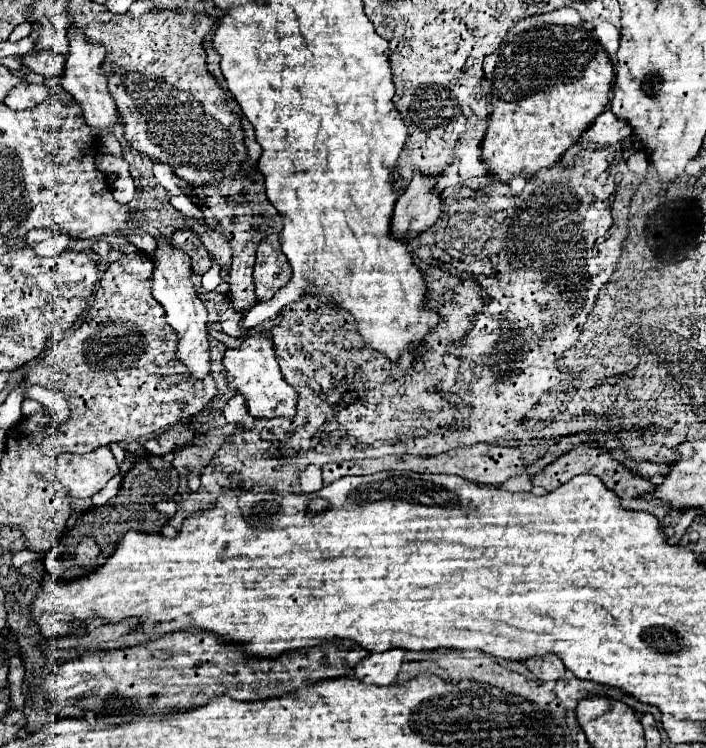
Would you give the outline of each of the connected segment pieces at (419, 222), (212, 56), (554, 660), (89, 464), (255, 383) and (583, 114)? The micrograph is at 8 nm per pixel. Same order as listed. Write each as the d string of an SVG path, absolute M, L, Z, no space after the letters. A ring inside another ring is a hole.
M414 174L412 182L400 194L394 208L392 234L396 238L412 240L416 234L428 230L438 220L442 212L440 192L436 192L438 178L438 174Z
M208 34L208 36L206 36L206 40L204 40L204 48L206 48L206 54L208 54L208 70L218 78L220 86L226 90L226 82L224 82L222 72L220 72L220 58L218 58L216 50L210 46L210 34Z
M546 654L546 658L528 658L524 664L542 682L560 680L566 672L566 666L562 666L562 660L556 654Z
M102 446L88 454L58 454L54 476L58 482L68 488L70 500L92 498L104 484L118 474L118 464L110 448Z
M254 334L254 340L246 340L244 348L226 350L222 366L228 376L228 388L234 394L244 396L250 416L254 418L294 418L298 394L284 380L280 366L276 362L276 356L274 356L272 342L264 334Z
M560 8L560 10L554 10L554 12L548 12L548 14L540 14L540 16L532 16L532 18L526 18L522 22L518 22L510 34L504 38L504 42L498 46L498 50L490 56L484 58L484 74L486 74L486 80L490 82L492 90L492 114L490 114L490 122L488 122L488 130L484 134L484 140L482 140L482 160L486 166L490 166L490 176L498 178L500 182L508 184L512 176L534 176L538 170L542 168L550 168L572 144L576 144L580 140L580 134L586 130L586 126L590 126L590 122L594 122L594 118L606 110L606 104L610 100L610 88L612 88L612 80L614 80L614 68L604 52L604 48L598 44L598 40L594 38L592 32L586 32L582 28L582 20L580 20L580 14L572 8Z

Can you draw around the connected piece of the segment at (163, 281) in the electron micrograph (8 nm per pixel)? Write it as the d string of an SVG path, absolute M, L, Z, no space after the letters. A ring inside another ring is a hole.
M158 240L158 248L152 254L154 256L154 282L152 282L152 296L164 306L166 320L178 334L178 348L176 358L186 366L188 374L202 380L210 376L210 344L208 344L208 310L200 302L198 292L194 290L194 284L190 280L190 258L174 250L166 240Z

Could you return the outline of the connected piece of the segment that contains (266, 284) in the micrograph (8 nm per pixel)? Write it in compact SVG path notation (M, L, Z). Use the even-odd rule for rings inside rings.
M278 234L266 236L256 252L256 268L254 268L254 286L260 302L268 302L282 286L286 286L292 278L292 268L288 258L280 250Z

